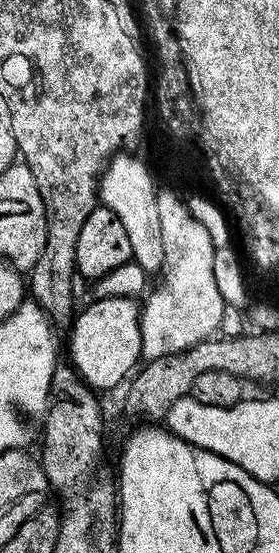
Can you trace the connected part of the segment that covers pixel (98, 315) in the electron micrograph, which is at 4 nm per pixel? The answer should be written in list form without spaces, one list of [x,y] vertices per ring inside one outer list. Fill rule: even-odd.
[[[100,297],[91,300],[91,302],[91,305],[74,321],[74,330],[70,333],[70,357],[68,357],[68,361],[69,364],[74,366],[74,372],[91,389],[95,391],[114,389],[122,380],[125,382],[140,365],[140,358],[142,357],[142,315],[140,305],[132,297]]]

